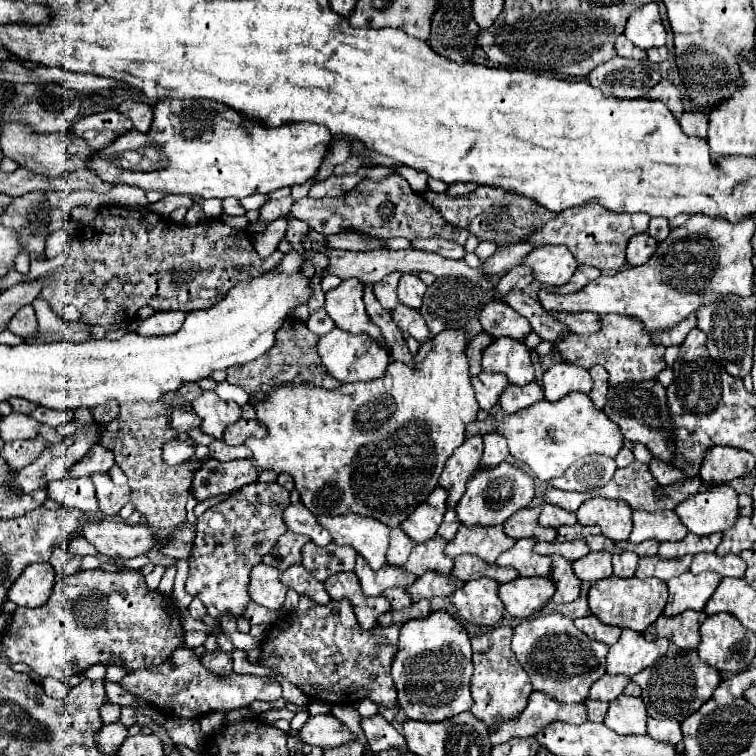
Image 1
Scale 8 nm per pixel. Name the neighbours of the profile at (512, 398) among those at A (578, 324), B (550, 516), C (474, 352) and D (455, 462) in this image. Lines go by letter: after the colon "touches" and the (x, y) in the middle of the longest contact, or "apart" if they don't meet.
A: apart
B: apart
C: apart
D: apart

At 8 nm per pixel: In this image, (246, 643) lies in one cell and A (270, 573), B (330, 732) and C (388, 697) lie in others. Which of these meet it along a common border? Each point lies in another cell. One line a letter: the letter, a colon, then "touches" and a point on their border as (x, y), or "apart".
A: apart
B: apart
C: touches (260, 652)

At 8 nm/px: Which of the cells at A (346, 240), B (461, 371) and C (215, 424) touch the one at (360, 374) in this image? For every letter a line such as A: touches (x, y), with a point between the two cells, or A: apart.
A: apart
B: touches (368, 380)
C: apart

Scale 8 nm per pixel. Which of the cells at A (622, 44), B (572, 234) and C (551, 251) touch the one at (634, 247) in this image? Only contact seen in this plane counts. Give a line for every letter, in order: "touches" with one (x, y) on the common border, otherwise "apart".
A: apart
B: touches (627, 243)
C: apart

